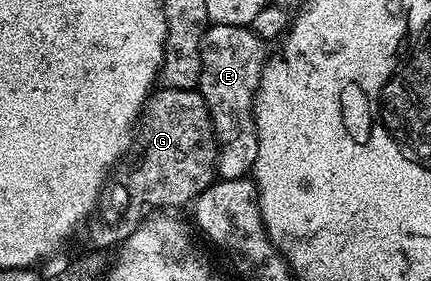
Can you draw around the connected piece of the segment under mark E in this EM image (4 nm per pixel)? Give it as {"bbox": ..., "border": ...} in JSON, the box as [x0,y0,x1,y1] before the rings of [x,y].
{"bbox":[199,24,266,179],"border":[[[212,24],[205,28],[201,42],[199,90],[213,118],[217,138],[217,173],[222,179],[246,178],[252,172],[259,153],[253,102],[265,68],[265,47],[266,40],[259,38],[252,26]]]}

